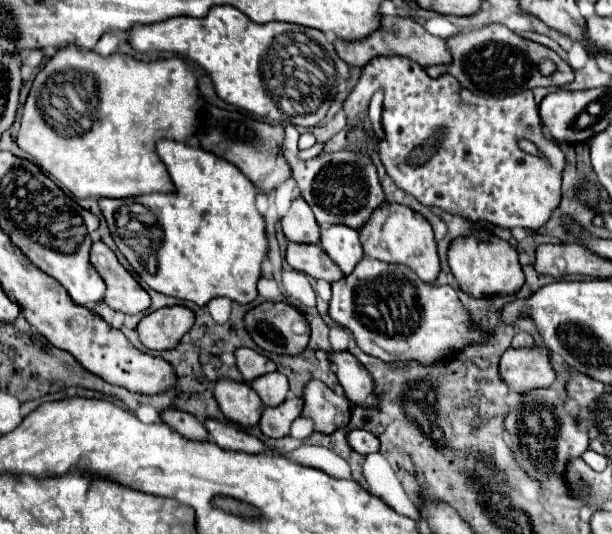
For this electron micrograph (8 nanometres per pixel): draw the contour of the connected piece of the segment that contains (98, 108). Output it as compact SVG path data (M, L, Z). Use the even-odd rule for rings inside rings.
M64 47L58 49L58 53L46 63L46 67L36 75L30 95L24 103L24 113L22 113L22 125L18 131L18 147L24 149L28 155L32 155L34 163L58 185L66 191L70 191L74 197L132 197L132 195L144 195L152 191L172 191L174 185L168 177L168 171L164 163L156 155L156 141L158 139L176 139L176 141L186 141L190 135L196 133L196 111L200 111L198 103L198 87L196 87L196 77L194 73L186 67L184 59L172 57L172 59L160 59L160 61L150 61L142 63L134 57L122 55L122 53L112 53L108 57L102 57L94 51L80 53L76 47Z

